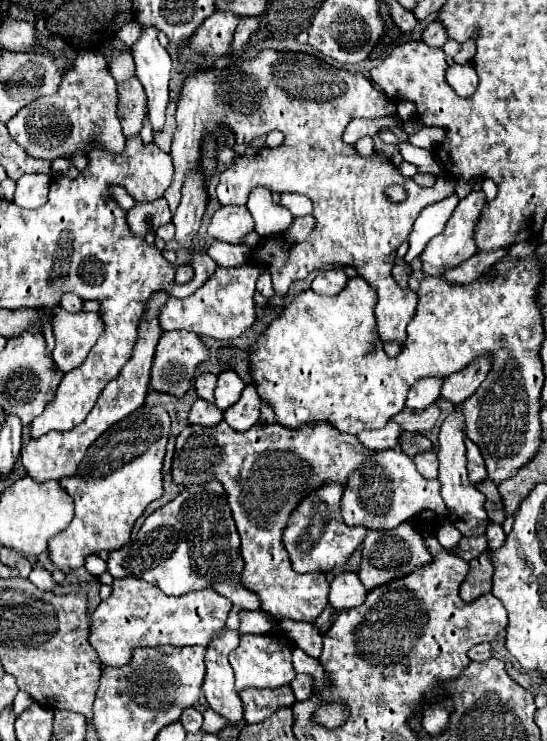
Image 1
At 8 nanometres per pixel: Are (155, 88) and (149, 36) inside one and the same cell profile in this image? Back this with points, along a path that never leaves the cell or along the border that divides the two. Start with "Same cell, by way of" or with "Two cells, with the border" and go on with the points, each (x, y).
Same cell, by way of (154, 62)

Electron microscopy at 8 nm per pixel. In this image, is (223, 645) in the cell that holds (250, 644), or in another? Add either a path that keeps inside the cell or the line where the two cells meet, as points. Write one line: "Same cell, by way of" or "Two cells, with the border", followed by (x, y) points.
Two cells, with the border (238, 694), (234, 684), (234, 671), (229, 663), (228, 656), (231, 654), (231, 651), (234, 651), (239, 646), (240, 634)

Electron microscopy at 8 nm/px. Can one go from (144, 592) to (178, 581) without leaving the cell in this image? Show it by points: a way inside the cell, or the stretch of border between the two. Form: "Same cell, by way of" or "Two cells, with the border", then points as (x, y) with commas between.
Two cells, with the border (114, 578), (136, 577), (156, 585), (156, 588), (163, 591), (165, 595), (175, 597), (211, 588), (223, 595), (223, 597), (231, 600), (231, 610)

